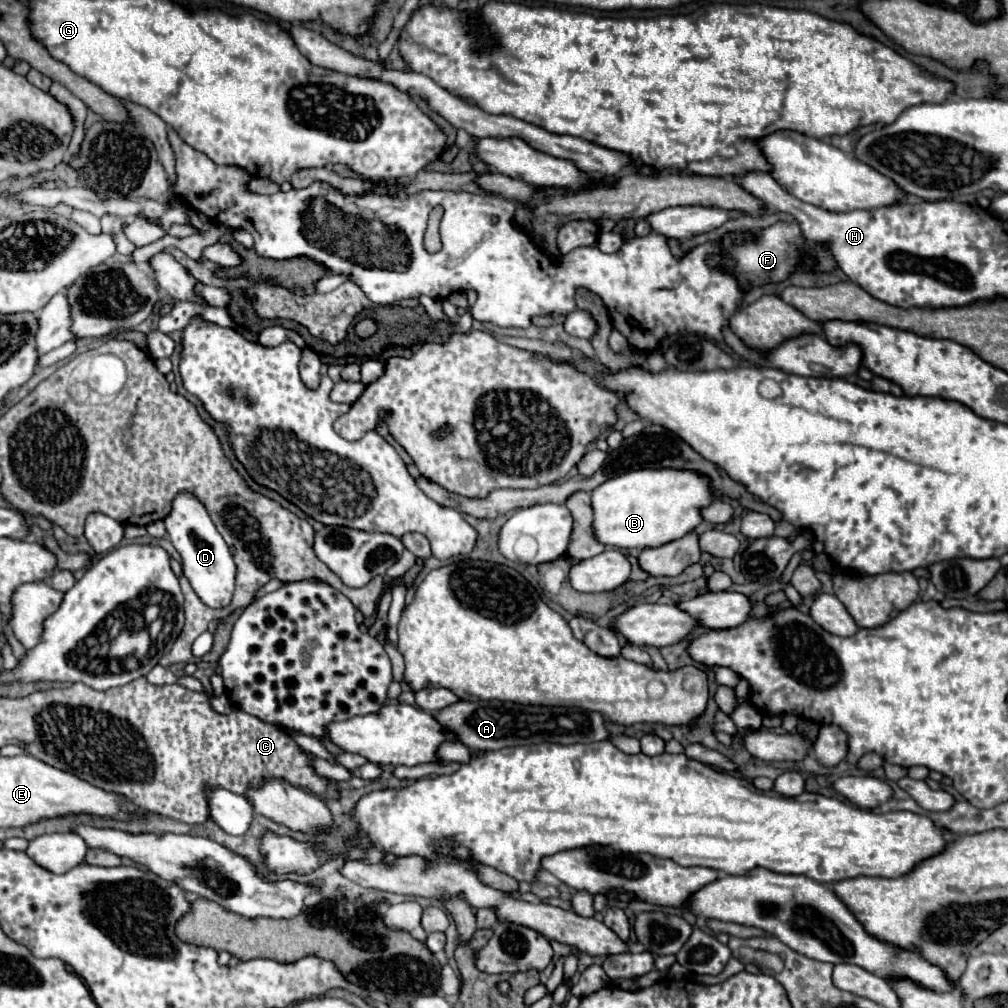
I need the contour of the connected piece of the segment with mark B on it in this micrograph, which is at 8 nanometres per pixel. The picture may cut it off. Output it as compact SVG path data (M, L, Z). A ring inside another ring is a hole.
M641 468L625 472L603 482L591 492L595 510L595 538L605 546L623 550L659 548L671 540L679 540L693 532L703 516L699 512L715 500L711 492L711 480L699 476L699 472L683 472L679 468Z

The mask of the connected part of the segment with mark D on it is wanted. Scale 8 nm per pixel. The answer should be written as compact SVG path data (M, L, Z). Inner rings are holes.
M179 492L175 500L171 502L171 512L165 516L165 528L167 534L181 554L183 562L183 574L189 578L195 594L201 598L203 604L209 608L223 608L231 604L233 590L235 590L235 562L231 558L231 552L217 532L213 520L207 514L207 508L195 498L193 492Z

